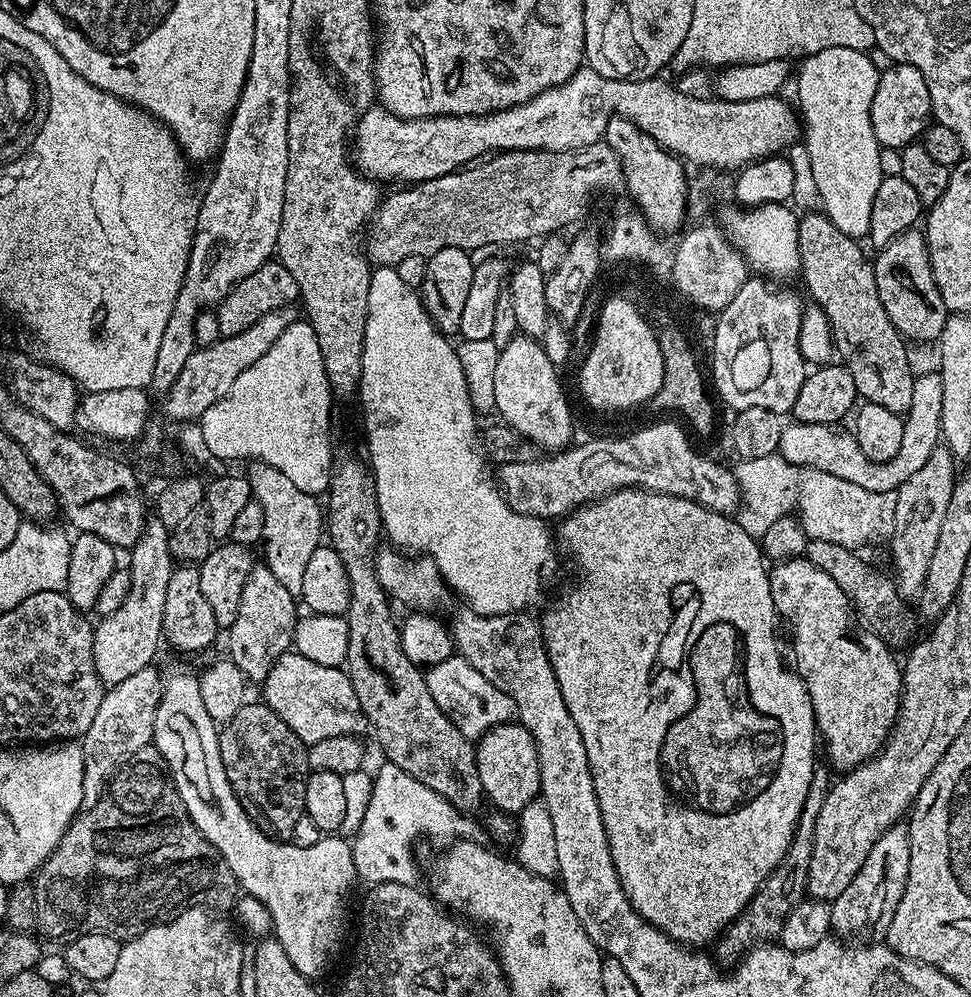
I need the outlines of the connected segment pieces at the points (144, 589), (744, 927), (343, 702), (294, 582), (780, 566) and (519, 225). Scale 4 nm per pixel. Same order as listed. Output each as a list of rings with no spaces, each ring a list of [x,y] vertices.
[[[155,518],[149,519],[144,525],[142,534],[138,538],[138,542],[130,550],[130,556],[132,556],[132,564],[130,564],[130,594],[126,598],[126,602],[122,602],[122,606],[118,607],[118,610],[110,613],[108,616],[103,617],[94,628],[94,666],[98,670],[98,678],[106,686],[118,684],[120,682],[126,682],[126,678],[130,678],[130,674],[138,674],[138,670],[149,667],[153,663],[152,659],[156,656],[156,651],[159,650],[160,644],[162,648],[162,637],[164,635],[164,627],[162,626],[162,614],[166,610],[166,590],[170,587],[170,574],[174,567],[174,561],[170,550],[168,549],[168,537],[170,530],[166,526],[162,526],[162,522]]]
[[[820,766],[812,773],[808,797],[802,806],[802,814],[798,818],[792,841],[782,862],[762,882],[759,890],[752,895],[740,917],[733,924],[729,924],[720,933],[719,940],[715,941],[716,952],[714,951],[714,956],[721,965],[735,965],[737,962],[743,961],[753,948],[779,941],[782,926],[786,926],[786,918],[790,918],[790,910],[794,910],[794,906],[798,906],[801,900],[805,899],[808,890],[808,875],[810,874],[810,854],[814,854],[814,826],[818,822],[819,812],[822,811],[824,793],[830,787],[827,771],[829,772],[827,767]]]
[[[289,650],[283,652],[270,670],[270,674],[262,681],[264,688],[263,703],[267,704],[294,734],[306,746],[311,746],[322,742],[324,738],[334,738],[335,736],[354,736],[363,733],[366,728],[364,713],[360,710],[358,694],[354,694],[352,679],[348,677],[347,671],[343,667],[322,666],[321,663],[312,662],[303,657],[298,651]]]
[[[256,462],[249,468],[252,469],[247,469],[246,475],[252,487],[252,495],[262,506],[266,517],[262,541],[263,559],[274,578],[278,578],[278,582],[282,582],[282,586],[286,586],[292,596],[300,598],[306,565],[310,563],[314,550],[321,547],[322,533],[326,528],[321,501],[308,492],[298,490],[298,486],[294,486],[294,482],[290,482],[290,478],[286,478],[286,474],[282,474],[282,470],[276,470],[274,466]]]
[[[797,554],[791,560],[782,560],[771,565],[768,577],[770,578],[770,594],[774,598],[774,606],[777,613],[781,617],[784,616],[792,623],[792,636],[796,639],[796,664],[794,663],[794,671],[800,680],[806,686],[806,690],[810,694],[810,702],[814,710],[814,718],[816,719],[816,731],[819,739],[822,741],[822,748],[828,751],[827,763],[833,769],[837,768],[837,773],[845,774],[851,772],[852,769],[859,767],[860,764],[865,764],[867,760],[872,759],[884,743],[888,741],[892,734],[892,728],[896,725],[896,718],[900,714],[900,690],[902,687],[902,668],[896,660],[892,657],[893,649],[885,644],[879,636],[875,634],[868,634],[864,641],[855,640],[854,637],[848,633],[848,612],[850,616],[849,602],[846,594],[842,594],[842,590],[838,590],[838,582],[834,582],[834,578],[830,578],[830,574],[826,574],[826,570],[818,570],[818,566],[814,566],[814,562],[805,558],[803,555]]]
[[[603,142],[580,148],[577,152],[496,154],[475,166],[401,187],[401,192],[392,192],[389,196],[387,193],[367,225],[366,255],[373,265],[395,266],[404,258],[427,258],[447,248],[475,250],[487,244],[516,244],[519,240],[532,240],[535,236],[543,238],[559,233],[564,230],[560,228],[582,219],[599,192],[608,192],[616,187],[619,189],[623,182],[620,158]]]

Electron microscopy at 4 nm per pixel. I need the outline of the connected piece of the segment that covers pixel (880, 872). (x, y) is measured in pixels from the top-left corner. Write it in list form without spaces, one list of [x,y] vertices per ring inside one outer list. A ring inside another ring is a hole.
[[[901,822],[894,824],[886,830],[886,834],[882,834],[882,838],[878,838],[878,842],[874,842],[874,847],[870,850],[870,854],[866,854],[866,862],[862,862],[862,870],[858,870],[858,874],[854,874],[854,882],[850,882],[850,886],[846,886],[846,890],[842,890],[842,894],[838,894],[836,900],[831,901],[832,910],[832,932],[840,938],[855,938],[860,942],[880,942],[888,935],[888,927],[894,918],[894,910],[898,910],[898,902],[902,902],[902,894],[906,890],[906,878],[910,874],[910,838],[908,837],[907,823]]]

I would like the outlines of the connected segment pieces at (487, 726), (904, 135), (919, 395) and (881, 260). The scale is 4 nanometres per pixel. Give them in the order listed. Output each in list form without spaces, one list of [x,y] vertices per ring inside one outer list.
[[[459,654],[446,657],[442,662],[431,665],[427,669],[430,694],[434,694],[434,702],[450,718],[454,726],[466,737],[467,740],[476,742],[486,735],[491,728],[497,728],[500,724],[510,724],[517,719],[514,698],[510,694],[502,694],[494,682],[489,682],[466,662],[466,658]]]
[[[893,63],[890,70],[880,73],[878,90],[874,90],[870,106],[870,122],[881,149],[899,150],[919,141],[932,119],[930,90],[926,90],[926,78],[922,78],[922,70],[909,64]]]
[[[939,371],[919,373],[914,382],[914,395],[910,397],[910,406],[904,416],[904,433],[900,452],[890,458],[890,462],[870,462],[862,454],[855,435],[838,424],[798,424],[788,422],[781,430],[778,453],[786,462],[798,467],[810,467],[825,471],[826,474],[843,482],[854,483],[870,492],[893,492],[911,478],[941,443],[940,419],[942,418],[942,378]]]
[[[919,227],[907,228],[898,238],[894,238],[885,248],[875,253],[872,269],[878,298],[894,326],[905,341],[939,341],[942,326],[949,318],[947,306],[942,302],[942,294],[934,282],[934,270],[930,266],[928,243]]]

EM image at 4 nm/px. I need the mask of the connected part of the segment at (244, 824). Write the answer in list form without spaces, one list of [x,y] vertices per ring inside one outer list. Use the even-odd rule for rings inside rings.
[[[180,672],[163,681],[164,693],[158,710],[154,714],[154,734],[152,744],[162,754],[167,775],[182,798],[194,826],[216,847],[218,854],[230,866],[237,885],[247,895],[262,902],[269,911],[274,927],[274,938],[286,950],[286,958],[294,962],[294,970],[307,976],[309,980],[319,981],[319,976],[332,964],[344,935],[348,932],[348,899],[352,887],[358,884],[354,854],[351,843],[340,834],[321,835],[314,846],[298,846],[280,838],[267,836],[246,814],[242,802],[226,778],[220,753],[220,733],[218,724],[206,712],[199,690],[199,679],[188,672]]]

